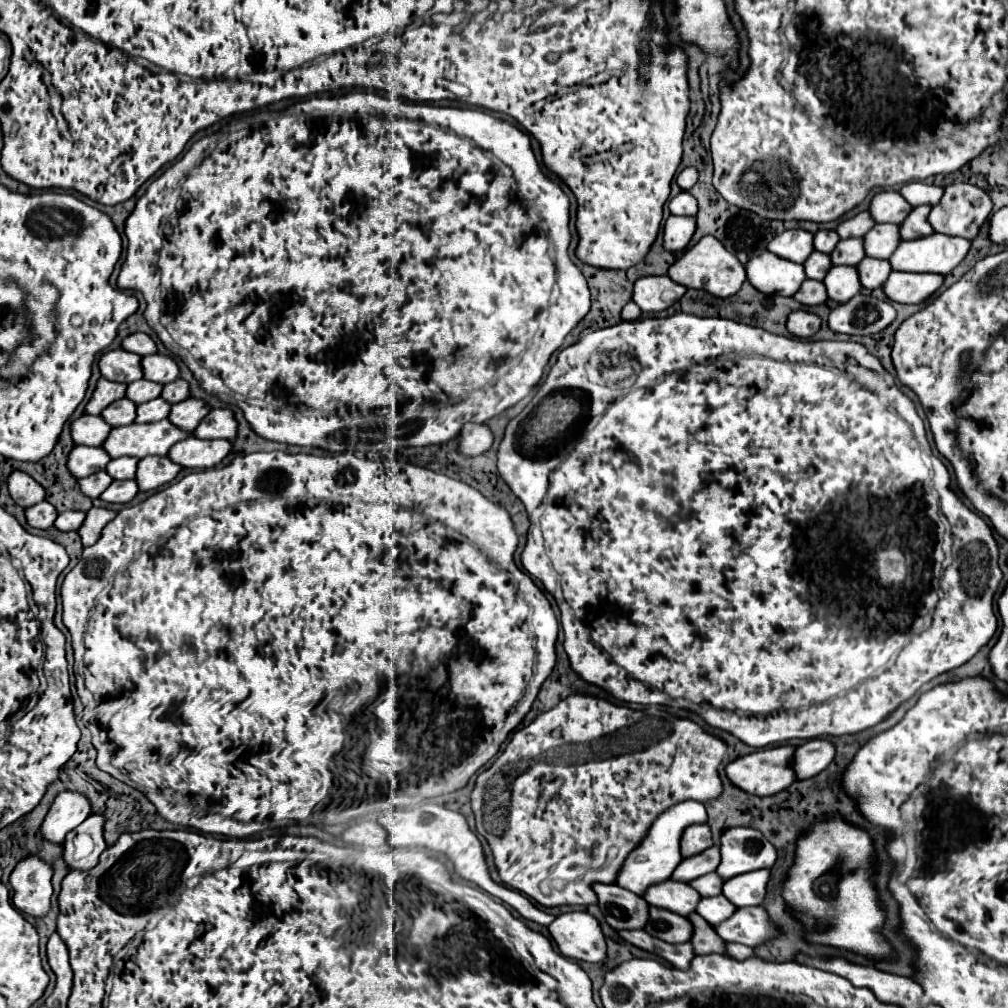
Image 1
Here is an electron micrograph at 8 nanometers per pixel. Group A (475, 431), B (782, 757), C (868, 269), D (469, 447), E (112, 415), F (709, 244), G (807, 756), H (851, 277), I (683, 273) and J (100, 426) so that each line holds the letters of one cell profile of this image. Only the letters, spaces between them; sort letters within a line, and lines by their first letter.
A D
B
C
E
F I
G
H
J

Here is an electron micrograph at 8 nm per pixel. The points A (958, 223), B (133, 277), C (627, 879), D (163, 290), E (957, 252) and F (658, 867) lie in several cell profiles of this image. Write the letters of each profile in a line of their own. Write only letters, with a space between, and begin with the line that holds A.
A
B D
C F
E

